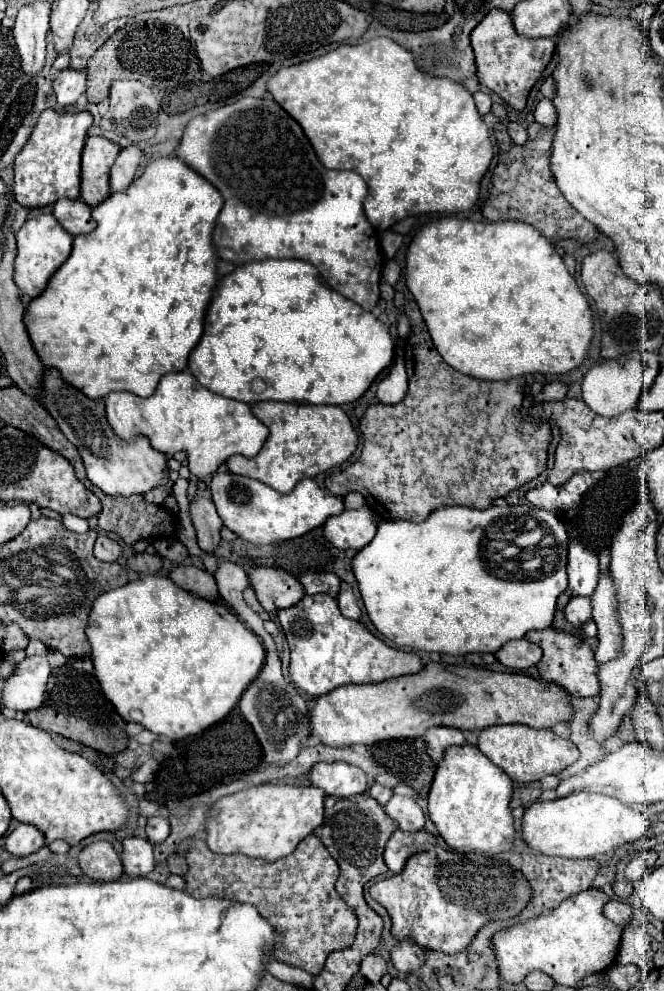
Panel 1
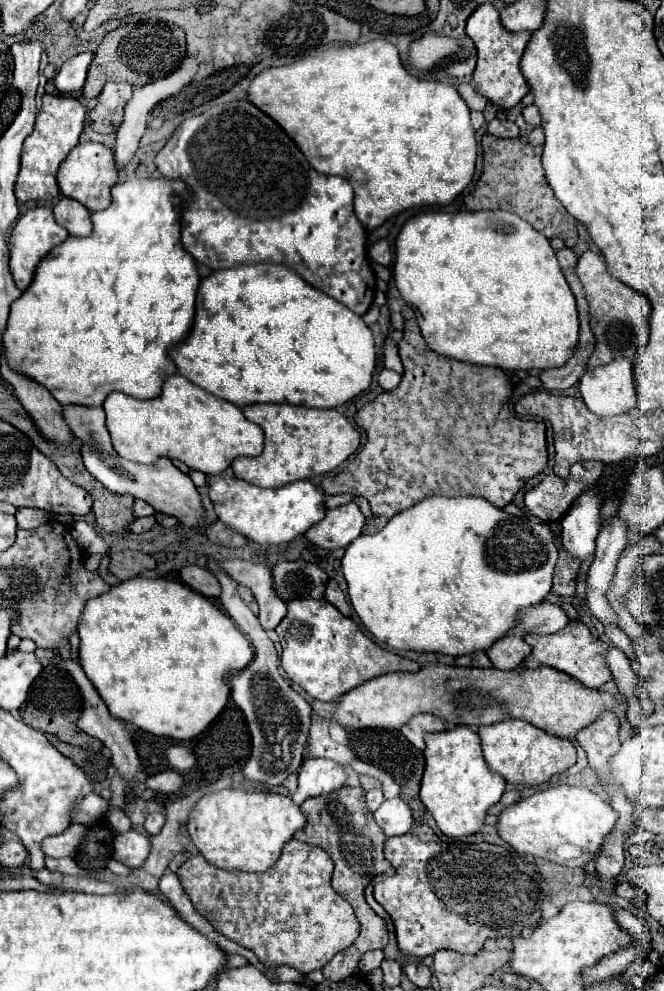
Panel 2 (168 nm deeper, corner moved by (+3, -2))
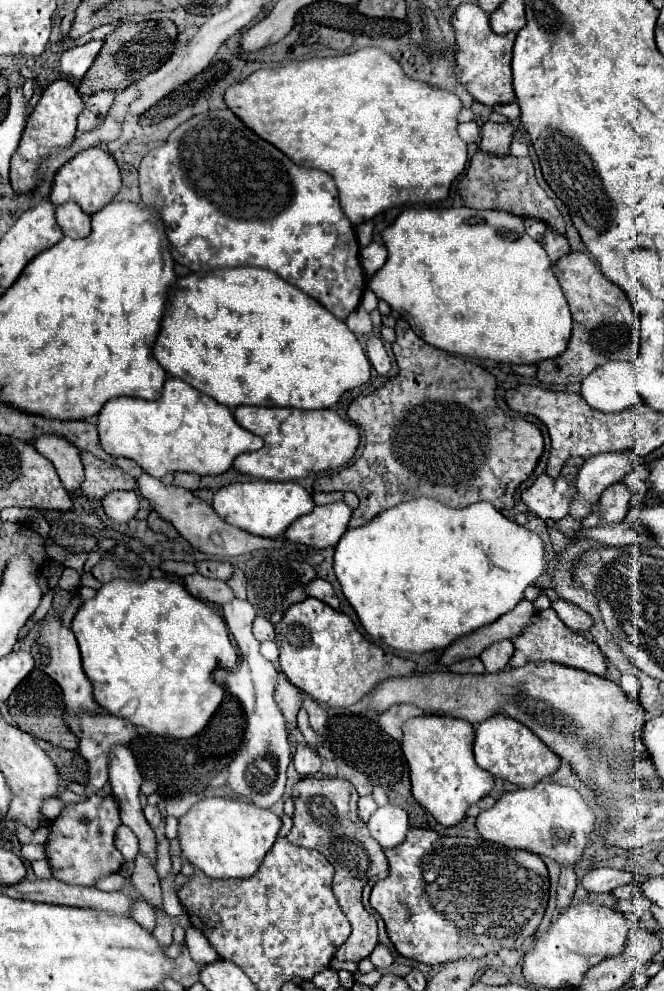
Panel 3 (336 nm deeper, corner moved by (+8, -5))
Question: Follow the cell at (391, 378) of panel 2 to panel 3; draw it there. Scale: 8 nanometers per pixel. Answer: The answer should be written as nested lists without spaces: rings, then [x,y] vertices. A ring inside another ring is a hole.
[[[371,334],[369,340],[367,340],[367,356],[369,356],[369,362],[371,366],[377,370],[379,376],[387,376],[389,374],[389,368],[391,368],[391,362],[389,362],[389,356],[383,348],[383,342]]]

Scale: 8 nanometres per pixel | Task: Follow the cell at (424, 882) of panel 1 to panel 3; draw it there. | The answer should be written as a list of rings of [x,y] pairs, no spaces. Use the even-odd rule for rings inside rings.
[[[410,828],[405,842],[384,853],[389,863],[389,876],[373,886],[371,906],[383,918],[395,950],[405,958],[423,964],[443,964],[457,958],[481,958],[501,948],[521,948],[523,942],[535,934],[547,910],[549,874],[537,854],[509,850],[487,840],[439,836],[429,828]]]

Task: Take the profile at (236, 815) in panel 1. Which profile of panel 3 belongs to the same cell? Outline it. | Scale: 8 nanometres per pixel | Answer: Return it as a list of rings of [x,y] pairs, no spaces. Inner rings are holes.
[[[209,796],[179,818],[179,842],[183,856],[209,878],[249,878],[275,844],[281,824],[281,818],[271,810],[235,798]]]

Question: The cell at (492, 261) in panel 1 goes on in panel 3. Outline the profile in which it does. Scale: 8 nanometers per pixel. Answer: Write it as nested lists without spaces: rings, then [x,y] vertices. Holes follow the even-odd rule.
[[[407,208],[403,210],[397,220],[383,230],[383,240],[385,248],[389,252],[387,262],[381,270],[373,274],[369,280],[369,290],[381,300],[385,300],[392,310],[396,310],[402,318],[405,318],[412,330],[420,337],[435,346],[441,348],[449,354],[461,354],[461,356],[473,356],[473,358],[489,358],[495,362],[507,362],[507,364],[539,364],[541,360],[551,360],[557,358],[561,352],[565,352],[569,338],[571,338],[571,312],[567,306],[567,300],[563,296],[563,290],[553,274],[551,260],[545,252],[545,248],[533,240],[523,226],[523,220],[507,214],[507,212],[497,212],[497,210],[473,210],[473,208]]]

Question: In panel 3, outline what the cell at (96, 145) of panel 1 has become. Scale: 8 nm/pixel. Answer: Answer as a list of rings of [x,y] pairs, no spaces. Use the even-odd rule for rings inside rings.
[[[93,146],[93,148],[87,148],[87,150],[79,152],[77,156],[73,156],[69,162],[65,162],[57,170],[57,174],[53,178],[53,184],[51,184],[49,200],[55,206],[71,200],[71,202],[77,202],[83,208],[83,212],[95,214],[115,198],[119,188],[121,188],[121,176],[119,176],[119,168],[117,168],[113,156],[107,150],[103,150],[99,146]]]

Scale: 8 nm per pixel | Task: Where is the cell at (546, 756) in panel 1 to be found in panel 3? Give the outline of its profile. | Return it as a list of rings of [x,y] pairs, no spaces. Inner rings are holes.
[[[501,714],[493,716],[477,726],[473,752],[475,752],[477,764],[483,770],[487,770],[495,778],[503,778],[521,788],[535,786],[537,782],[541,782],[545,776],[551,776],[561,766],[561,758],[547,744],[543,744],[541,738],[537,738],[521,722],[505,718]]]

